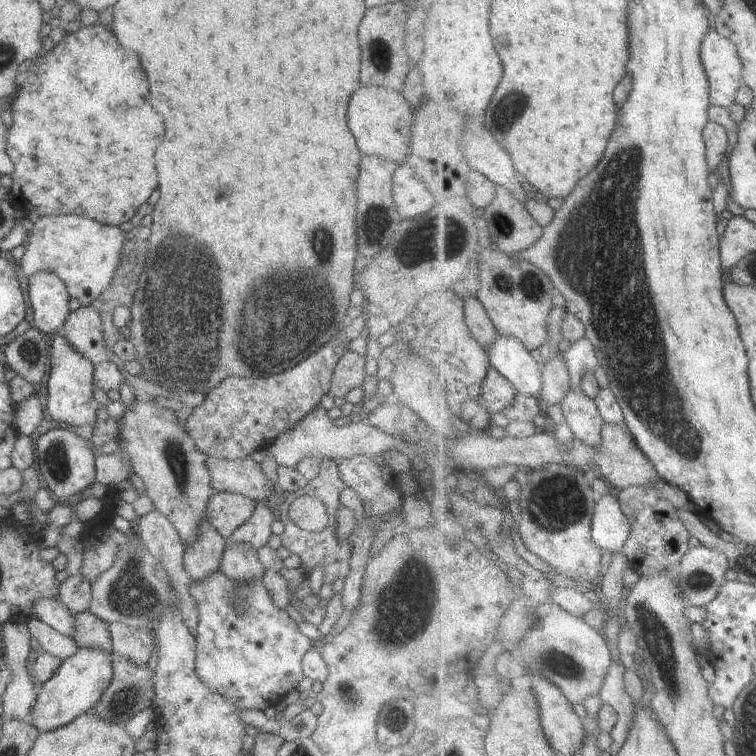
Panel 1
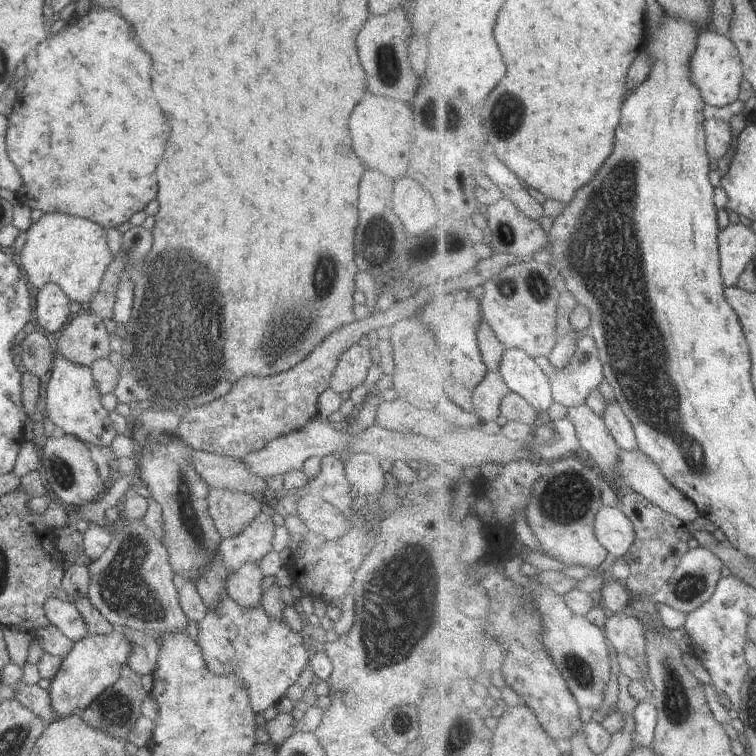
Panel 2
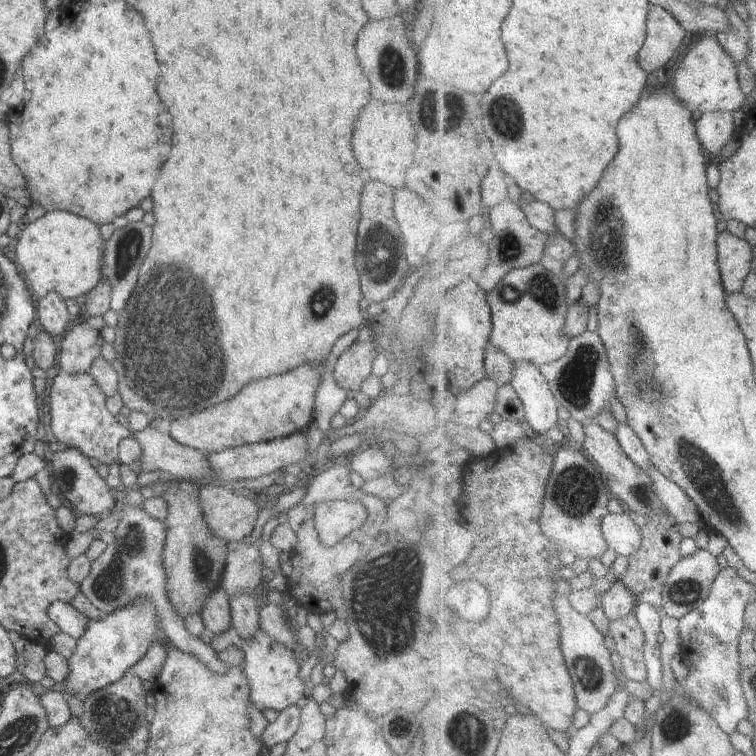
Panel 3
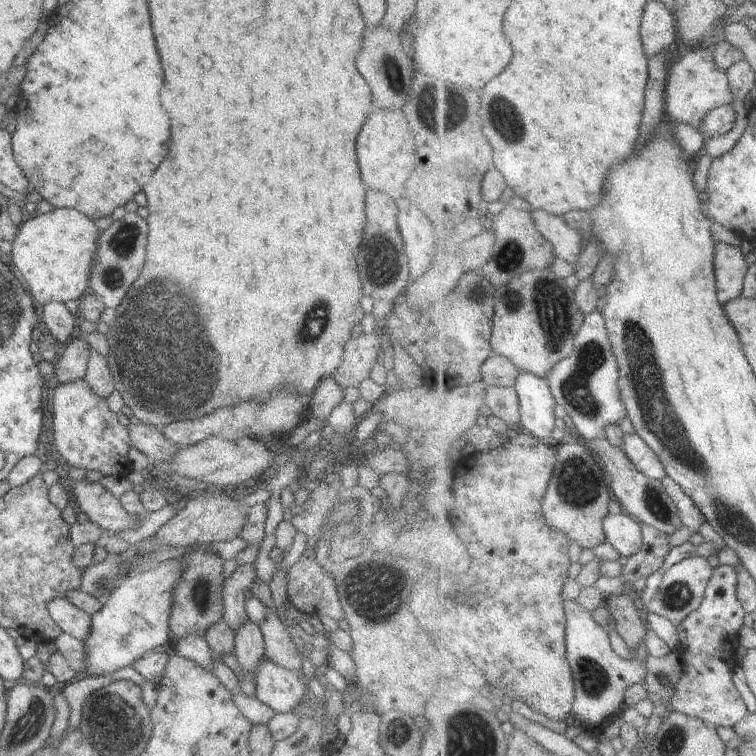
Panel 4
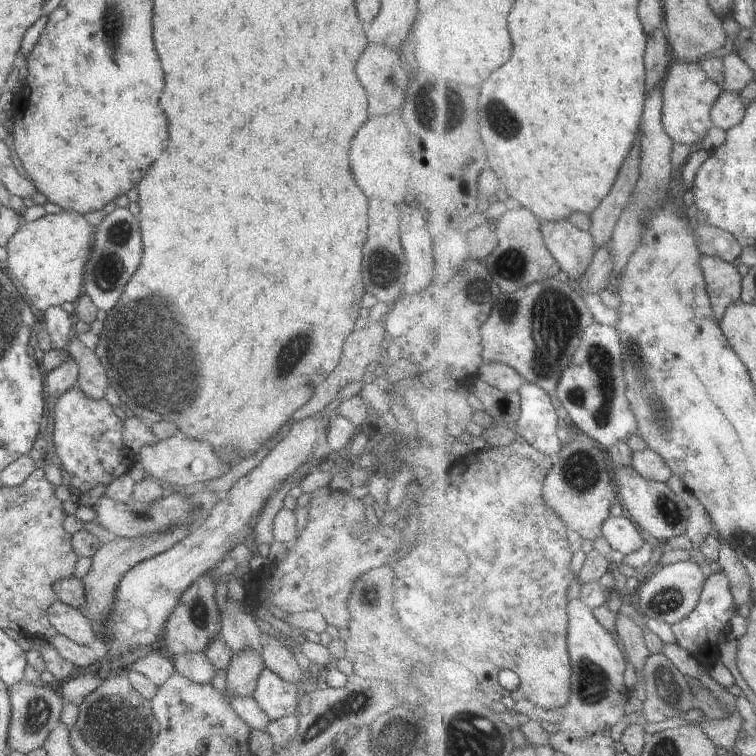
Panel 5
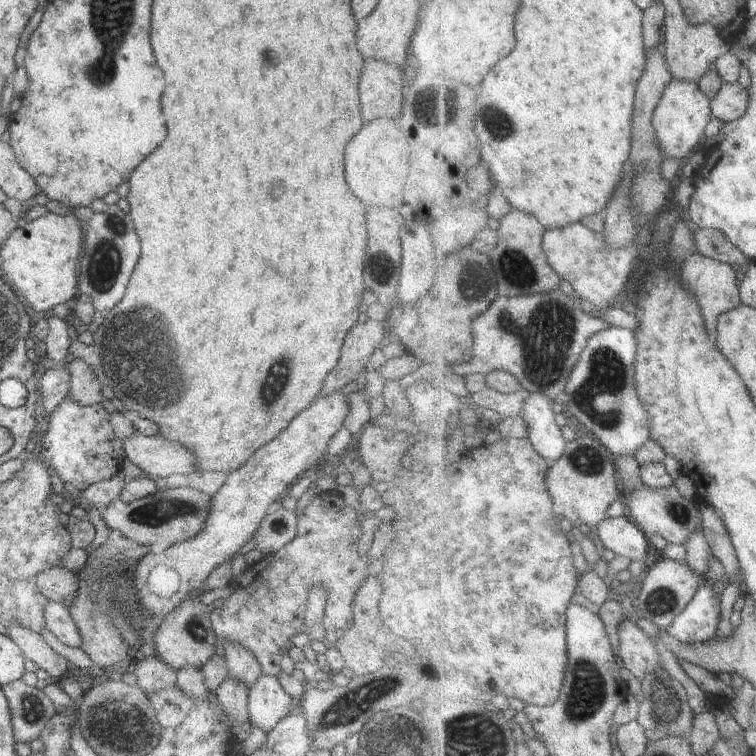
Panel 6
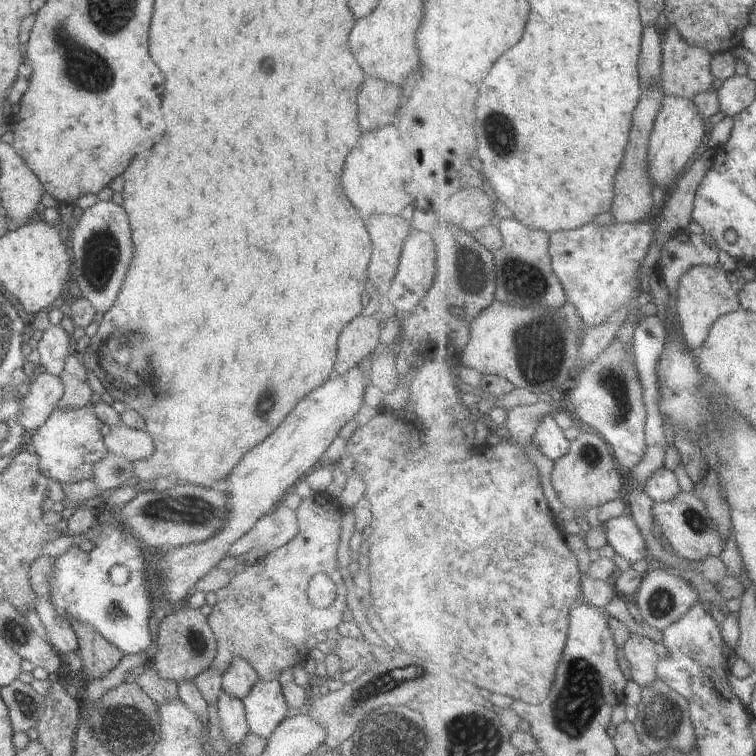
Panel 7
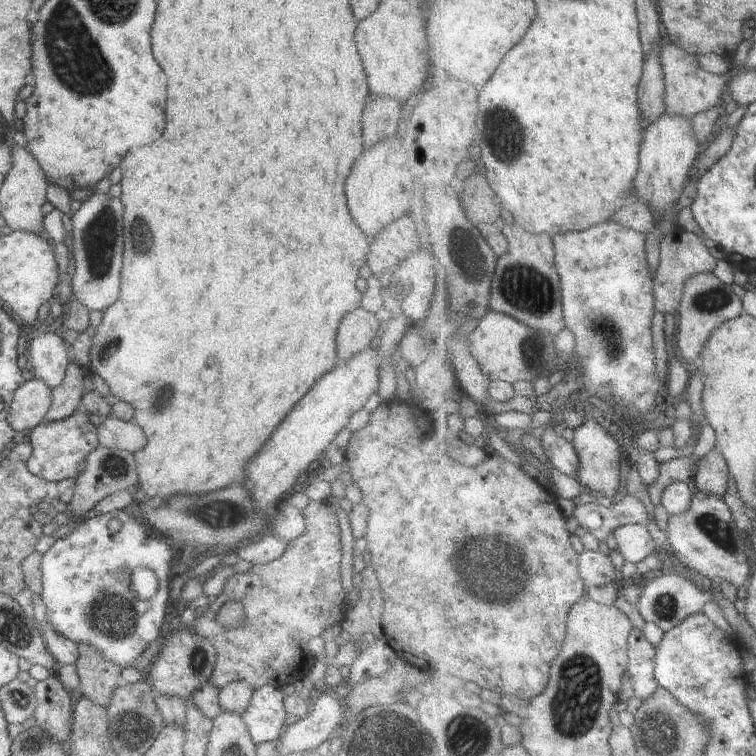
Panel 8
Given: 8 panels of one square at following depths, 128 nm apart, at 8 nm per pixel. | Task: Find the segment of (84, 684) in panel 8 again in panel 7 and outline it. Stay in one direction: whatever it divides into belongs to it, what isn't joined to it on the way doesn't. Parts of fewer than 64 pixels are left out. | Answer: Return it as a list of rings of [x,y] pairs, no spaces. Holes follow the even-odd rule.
[[[70,619],[72,630],[79,640],[76,654],[82,659],[83,672],[88,680],[107,675],[118,666],[125,655],[119,648],[110,644],[99,632],[76,619]]]

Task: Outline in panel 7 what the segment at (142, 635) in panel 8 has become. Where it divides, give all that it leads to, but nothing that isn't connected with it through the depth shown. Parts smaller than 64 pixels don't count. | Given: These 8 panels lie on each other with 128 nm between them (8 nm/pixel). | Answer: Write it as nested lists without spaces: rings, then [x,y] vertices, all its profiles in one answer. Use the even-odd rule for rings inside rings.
[[[102,514],[96,527],[90,534],[95,547],[90,552],[82,551],[74,546],[53,560],[51,576],[50,602],[56,607],[58,614],[68,622],[76,619],[88,627],[92,627],[110,644],[119,648],[125,655],[144,652],[153,642],[149,622],[152,616],[152,605],[144,586],[143,554],[140,542],[134,538],[128,540],[124,532],[116,530],[112,525],[112,517]],[[116,564],[124,564],[131,571],[126,583],[116,585],[108,577],[108,571]]]

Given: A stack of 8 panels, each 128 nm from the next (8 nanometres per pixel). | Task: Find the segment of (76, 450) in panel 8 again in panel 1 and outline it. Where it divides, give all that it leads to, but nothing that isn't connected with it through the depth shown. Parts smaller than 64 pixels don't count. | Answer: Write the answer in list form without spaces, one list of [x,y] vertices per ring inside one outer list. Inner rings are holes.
[[[58,332],[51,343],[51,365],[48,376],[48,404],[46,408],[50,418],[70,426],[94,426],[96,410],[100,408],[94,396],[93,386],[95,378],[93,364],[84,358],[67,340]]]

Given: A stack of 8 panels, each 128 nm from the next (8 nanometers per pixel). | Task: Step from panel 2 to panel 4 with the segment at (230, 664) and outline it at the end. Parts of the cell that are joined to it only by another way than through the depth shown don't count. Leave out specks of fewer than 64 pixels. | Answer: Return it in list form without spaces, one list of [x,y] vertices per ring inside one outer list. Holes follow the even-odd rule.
[[[265,654],[251,676],[256,687],[255,697],[275,713],[300,711],[302,700],[308,696],[301,674],[277,665]]]

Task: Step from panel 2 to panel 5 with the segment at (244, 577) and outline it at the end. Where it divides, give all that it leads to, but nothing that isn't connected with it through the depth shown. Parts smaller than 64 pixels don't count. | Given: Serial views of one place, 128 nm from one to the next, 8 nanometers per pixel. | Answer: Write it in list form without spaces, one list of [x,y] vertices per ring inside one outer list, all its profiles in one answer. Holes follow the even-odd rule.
[[[244,649],[233,654],[227,666],[226,684],[236,696],[252,697],[260,673],[266,668],[260,653]]]

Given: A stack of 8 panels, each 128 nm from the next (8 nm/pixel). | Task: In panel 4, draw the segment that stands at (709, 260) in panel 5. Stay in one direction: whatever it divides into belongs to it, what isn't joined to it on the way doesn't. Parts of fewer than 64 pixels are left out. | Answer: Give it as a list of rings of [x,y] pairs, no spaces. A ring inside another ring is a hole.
[[[717,243],[715,264],[722,304],[744,296],[745,280],[751,266],[748,266],[742,248]]]

